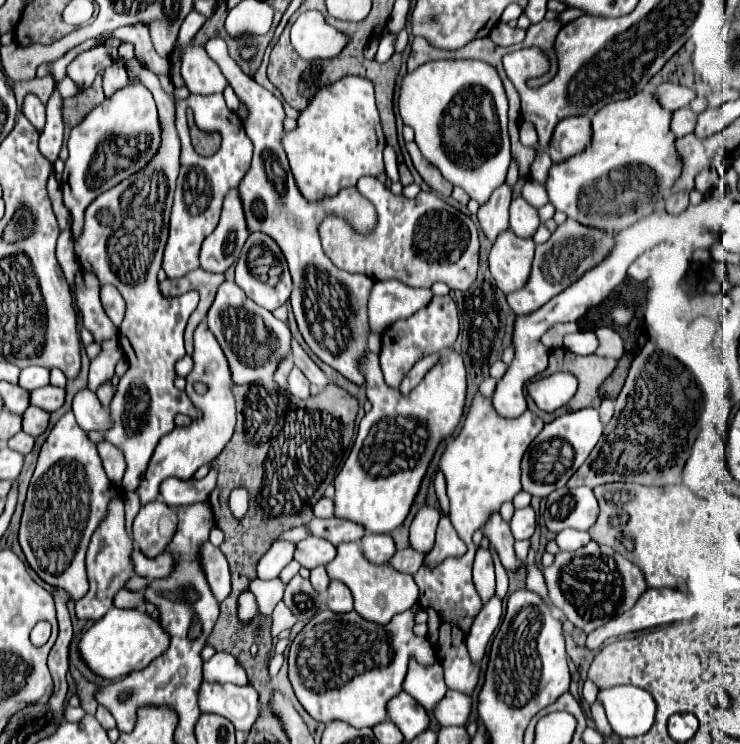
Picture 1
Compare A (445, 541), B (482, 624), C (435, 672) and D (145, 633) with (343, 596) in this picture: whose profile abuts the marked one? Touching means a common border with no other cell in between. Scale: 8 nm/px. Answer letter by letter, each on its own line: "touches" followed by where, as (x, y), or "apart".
A: apart
B: apart
C: apart
D: apart

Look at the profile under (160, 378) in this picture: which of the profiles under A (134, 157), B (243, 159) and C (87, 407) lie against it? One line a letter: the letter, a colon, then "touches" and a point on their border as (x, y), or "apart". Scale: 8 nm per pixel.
A: touches (147, 162)
B: touches (170, 209)
C: touches (110, 421)

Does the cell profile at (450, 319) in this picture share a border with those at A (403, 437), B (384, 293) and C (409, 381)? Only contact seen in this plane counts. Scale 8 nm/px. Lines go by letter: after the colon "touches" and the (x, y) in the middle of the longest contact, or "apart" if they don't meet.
A: touches (383, 376)
B: touches (409, 316)
C: touches (414, 365)

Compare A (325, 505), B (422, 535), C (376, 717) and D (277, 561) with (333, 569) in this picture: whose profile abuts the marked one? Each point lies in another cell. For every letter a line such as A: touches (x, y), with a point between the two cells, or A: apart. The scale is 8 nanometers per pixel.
A: apart
B: apart
C: touches (378, 623)
D: apart

